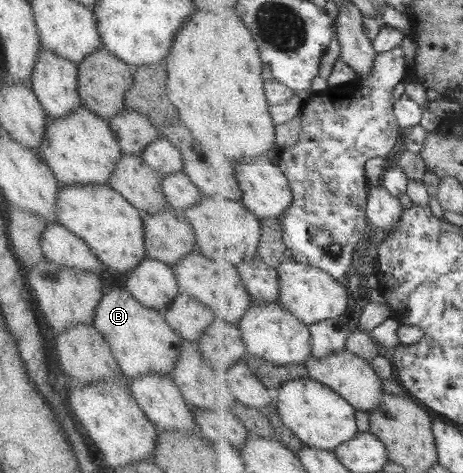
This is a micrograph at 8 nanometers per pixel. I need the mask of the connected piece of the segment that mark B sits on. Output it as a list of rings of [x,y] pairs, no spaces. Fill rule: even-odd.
[[[112,288],[102,294],[92,316],[92,326],[108,343],[118,368],[127,378],[144,374],[168,375],[176,356],[180,354],[183,338],[166,324],[162,313],[136,302],[124,288]]]

